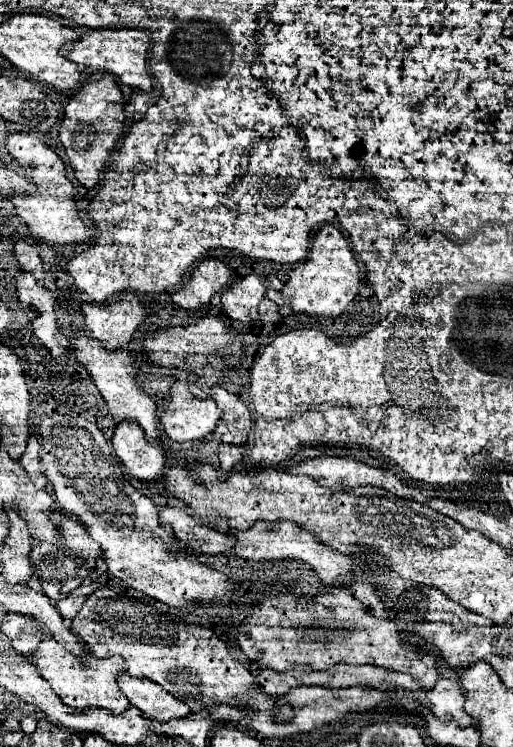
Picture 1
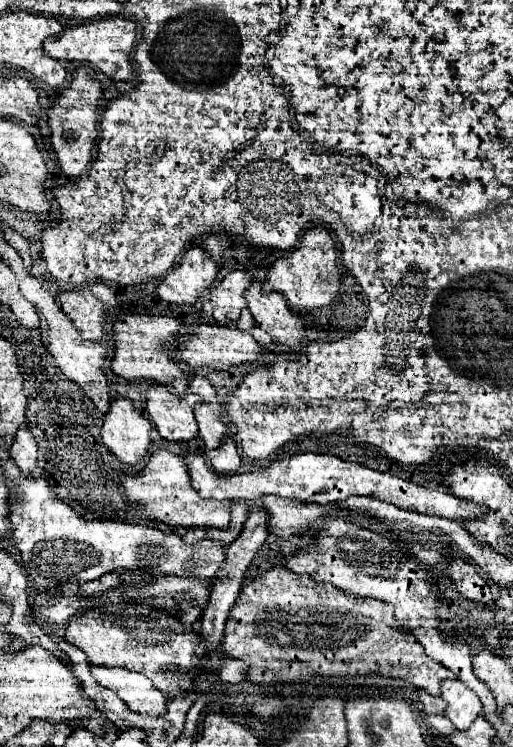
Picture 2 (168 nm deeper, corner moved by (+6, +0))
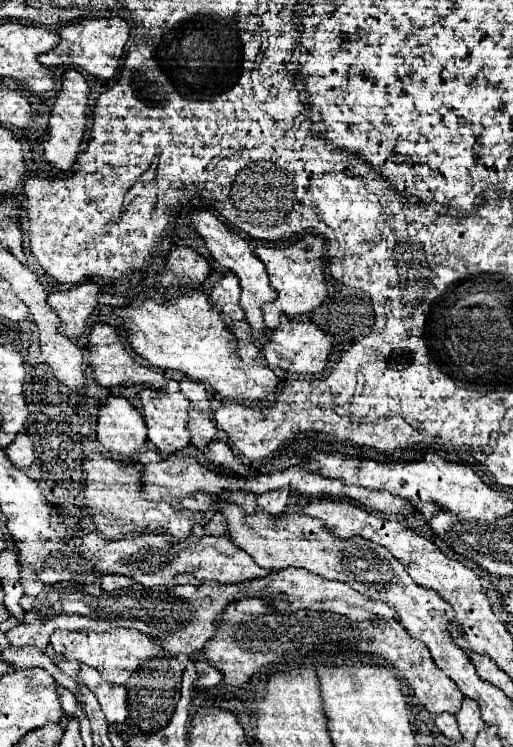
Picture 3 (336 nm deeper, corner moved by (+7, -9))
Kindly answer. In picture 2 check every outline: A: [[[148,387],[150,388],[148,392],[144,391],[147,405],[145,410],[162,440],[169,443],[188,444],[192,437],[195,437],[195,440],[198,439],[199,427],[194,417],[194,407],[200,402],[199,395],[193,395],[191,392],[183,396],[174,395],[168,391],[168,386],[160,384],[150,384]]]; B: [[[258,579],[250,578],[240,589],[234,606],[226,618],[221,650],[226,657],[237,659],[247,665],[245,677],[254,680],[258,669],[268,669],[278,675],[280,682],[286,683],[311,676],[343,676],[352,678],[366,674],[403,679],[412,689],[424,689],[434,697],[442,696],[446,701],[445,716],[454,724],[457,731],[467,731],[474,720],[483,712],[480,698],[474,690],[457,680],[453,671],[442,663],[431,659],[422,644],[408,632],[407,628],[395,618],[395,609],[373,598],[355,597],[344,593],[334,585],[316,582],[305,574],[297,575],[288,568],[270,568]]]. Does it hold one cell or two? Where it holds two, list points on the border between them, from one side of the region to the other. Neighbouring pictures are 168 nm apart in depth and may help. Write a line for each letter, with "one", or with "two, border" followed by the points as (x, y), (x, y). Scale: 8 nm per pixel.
A: one
B: two, border (456, 680), (445, 680), (440, 685), (441, 695)

